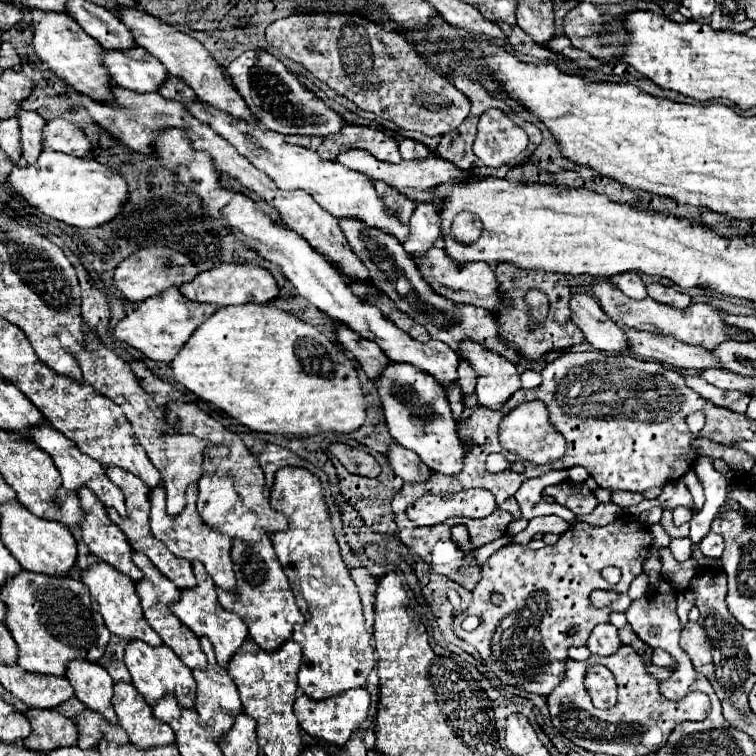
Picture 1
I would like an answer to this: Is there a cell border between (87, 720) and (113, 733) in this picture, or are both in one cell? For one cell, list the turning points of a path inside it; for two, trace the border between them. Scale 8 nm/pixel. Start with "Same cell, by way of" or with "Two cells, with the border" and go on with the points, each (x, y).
Same cell, by way of (101, 721)

